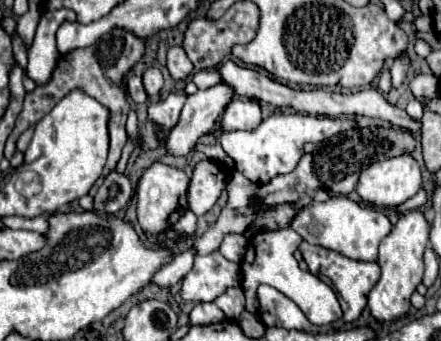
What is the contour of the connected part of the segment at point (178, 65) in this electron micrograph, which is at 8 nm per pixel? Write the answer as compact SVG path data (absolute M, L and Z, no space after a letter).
M170 47L168 51L168 71L174 79L186 79L194 67L182 47Z

